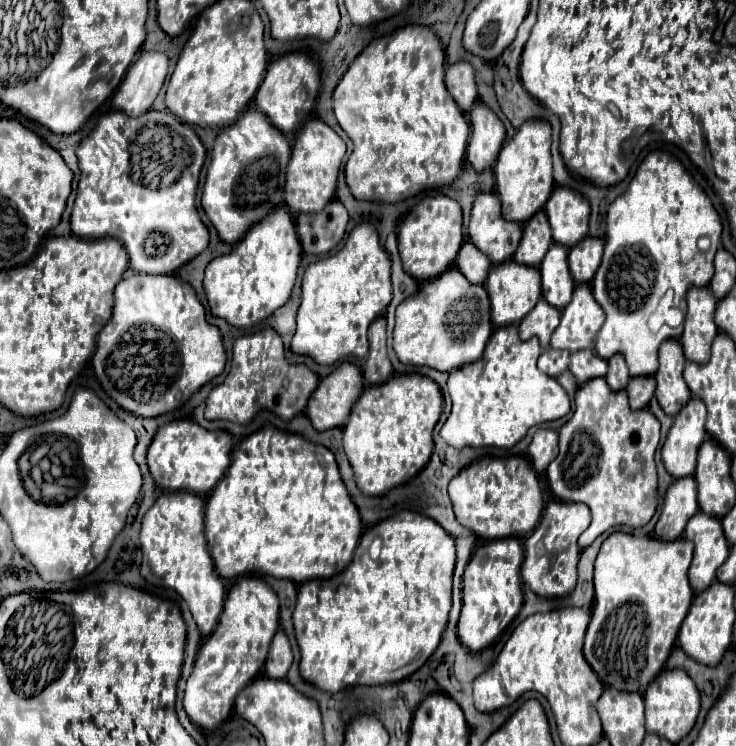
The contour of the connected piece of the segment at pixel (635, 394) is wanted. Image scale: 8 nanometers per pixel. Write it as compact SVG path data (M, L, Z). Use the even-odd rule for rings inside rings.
M632 377L626 391L630 397L630 409L646 409L650 399L654 397L654 377Z

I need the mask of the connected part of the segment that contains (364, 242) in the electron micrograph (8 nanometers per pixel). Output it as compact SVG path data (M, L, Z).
M356 225L344 247L320 261L308 265L302 279L302 303L298 309L298 327L290 343L294 355L304 355L320 365L334 365L342 357L368 355L368 325L384 315L392 299L390 259L380 245L374 225Z

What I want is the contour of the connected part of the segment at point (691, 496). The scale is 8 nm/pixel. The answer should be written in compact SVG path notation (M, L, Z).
M692 477L676 479L664 499L662 515L656 523L654 537L662 541L676 541L684 535L684 527L696 513L696 481Z

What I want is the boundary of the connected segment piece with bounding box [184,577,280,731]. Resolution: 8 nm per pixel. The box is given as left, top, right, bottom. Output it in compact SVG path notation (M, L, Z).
M240 577L228 591L216 631L202 643L194 671L186 683L184 709L190 721L202 729L216 729L228 719L238 691L262 671L268 647L278 631L278 595L260 577Z

